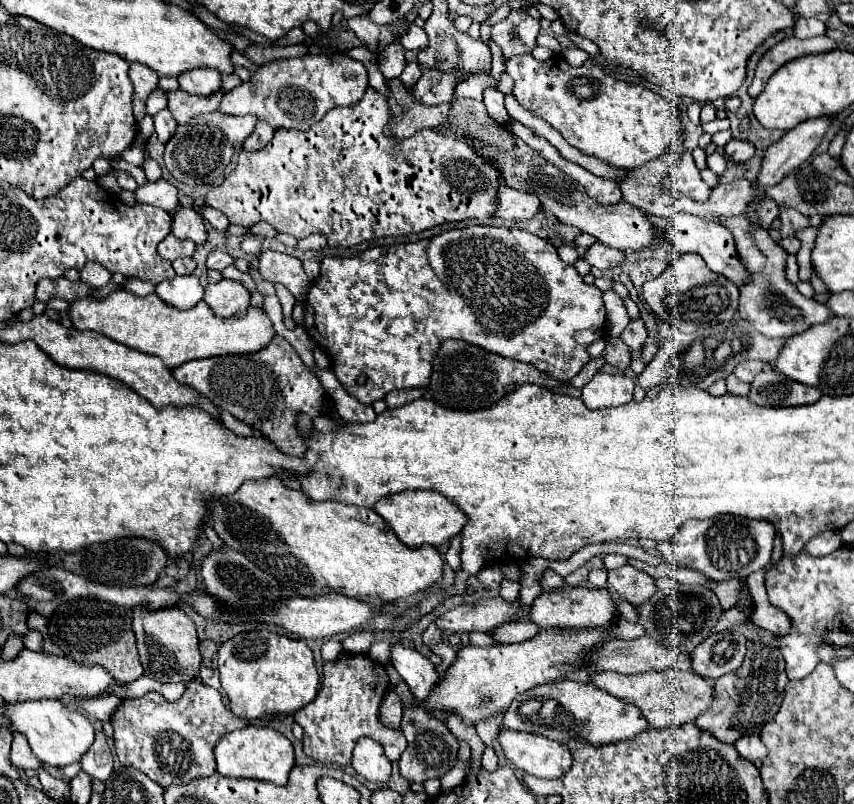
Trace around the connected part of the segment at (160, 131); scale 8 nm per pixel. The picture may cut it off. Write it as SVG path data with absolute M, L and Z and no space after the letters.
M164 109L160 111L156 117L154 117L154 127L156 127L156 135L162 143L168 143L168 139L174 135L176 131L176 121L170 113L170 109Z

